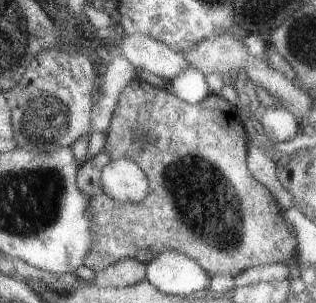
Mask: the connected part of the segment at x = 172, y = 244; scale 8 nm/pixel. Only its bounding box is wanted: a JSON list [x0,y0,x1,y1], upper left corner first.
[75,76,295,277]

